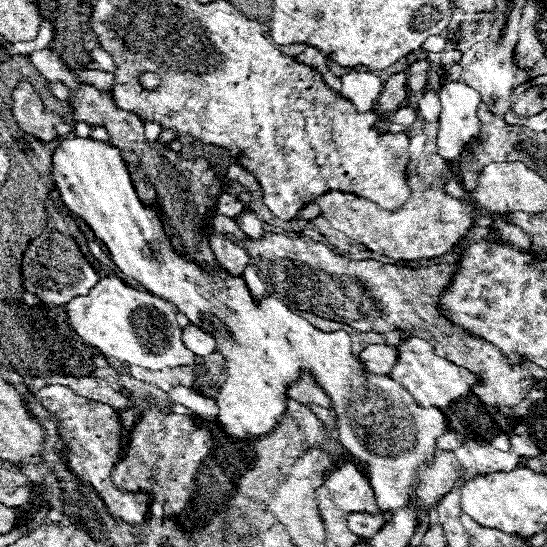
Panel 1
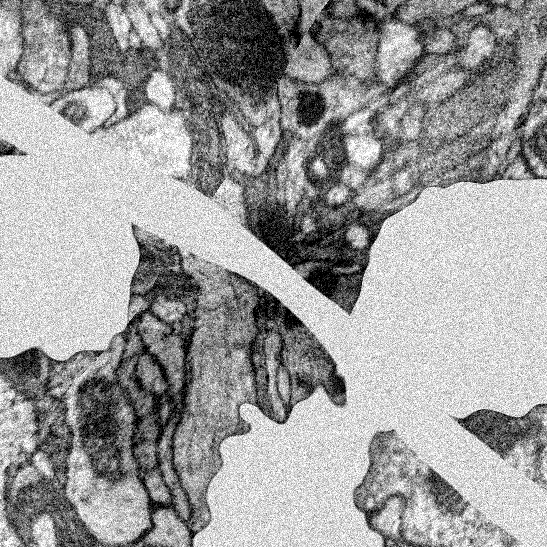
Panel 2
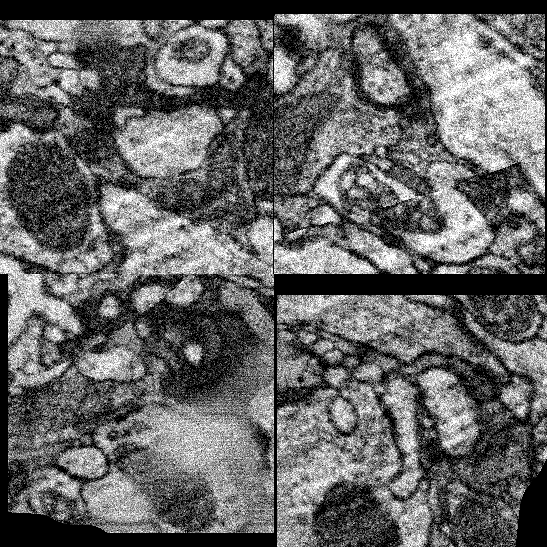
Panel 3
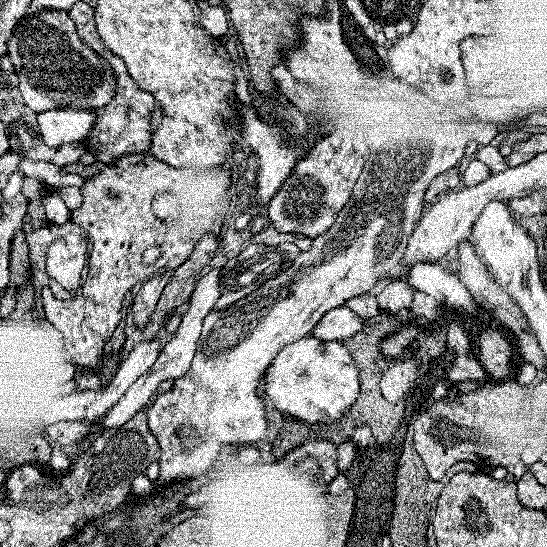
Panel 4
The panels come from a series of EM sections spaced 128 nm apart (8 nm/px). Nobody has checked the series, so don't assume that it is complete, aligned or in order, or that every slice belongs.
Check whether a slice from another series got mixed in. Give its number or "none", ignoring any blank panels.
none

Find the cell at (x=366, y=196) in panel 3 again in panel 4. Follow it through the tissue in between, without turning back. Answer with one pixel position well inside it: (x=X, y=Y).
(x=313, y=377)

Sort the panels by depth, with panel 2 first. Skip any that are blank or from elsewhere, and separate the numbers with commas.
2, 3, 1, 4

